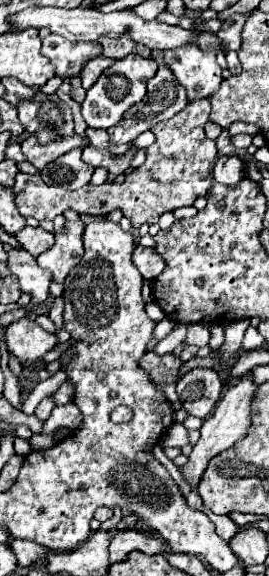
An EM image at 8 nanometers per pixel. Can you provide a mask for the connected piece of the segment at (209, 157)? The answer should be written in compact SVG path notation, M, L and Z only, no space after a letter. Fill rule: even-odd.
M198 99L198 103L188 103L184 111L174 115L168 121L156 123L150 131L156 135L156 143L146 149L146 161L138 169L134 169L120 185L106 181L104 185L86 185L76 191L66 191L62 187L50 187L42 181L40 175L16 175L16 205L24 217L54 219L62 215L66 209L74 209L76 213L90 213L90 215L108 215L114 209L120 209L124 217L130 219L134 229L140 229L144 223L152 225L158 223L160 215L166 211L176 211L178 207L192 207L198 197L208 195L214 179L212 167L218 159L216 143L206 139L204 125L210 117L210 99Z

